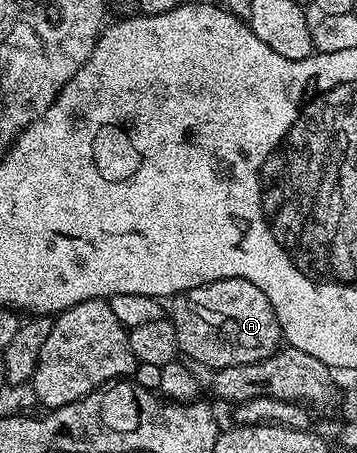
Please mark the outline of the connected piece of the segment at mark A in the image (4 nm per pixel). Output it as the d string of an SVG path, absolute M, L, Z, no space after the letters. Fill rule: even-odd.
M227 278L204 284L198 288L189 288L172 297L167 304L168 319L175 326L177 347L185 352L197 364L206 364L209 370L239 366L247 362L259 362L263 358L273 356L282 347L283 337L271 302L267 302L267 294L259 290L259 286L243 278Z

